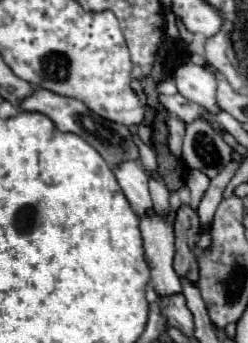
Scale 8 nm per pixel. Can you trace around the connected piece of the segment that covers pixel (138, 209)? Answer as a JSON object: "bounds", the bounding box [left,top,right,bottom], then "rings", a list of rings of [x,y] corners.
{"bounds":[115,162,153,216],"rings":[[[121,162],[121,166],[115,170],[115,178],[137,216],[145,216],[149,210],[153,210],[147,188],[149,178],[139,162]]]}

